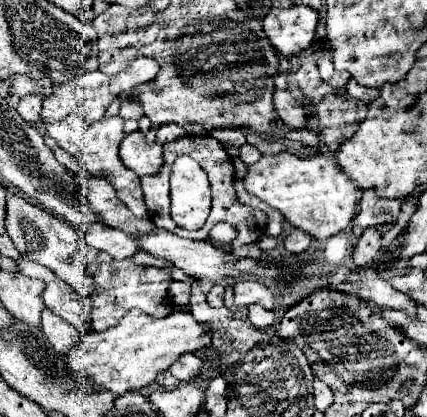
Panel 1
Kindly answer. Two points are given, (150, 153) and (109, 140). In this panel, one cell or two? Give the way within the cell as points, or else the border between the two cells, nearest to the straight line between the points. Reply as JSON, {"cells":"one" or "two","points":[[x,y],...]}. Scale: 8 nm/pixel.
{"cells":"two","points":[[125,134],[119,149],[120,158],[126,165],[126,168],[129,168],[141,177]]}

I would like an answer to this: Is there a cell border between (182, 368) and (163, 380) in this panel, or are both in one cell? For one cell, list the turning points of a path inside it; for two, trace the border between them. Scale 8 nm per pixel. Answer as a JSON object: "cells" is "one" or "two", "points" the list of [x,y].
{"cells":"two","points":[[169,370],[180,381],[180,383]]}

